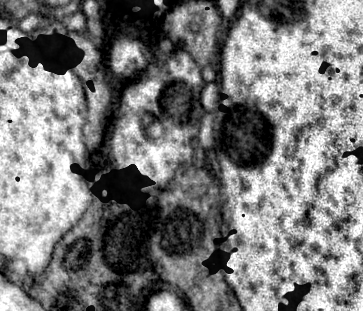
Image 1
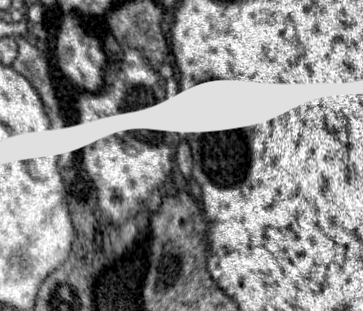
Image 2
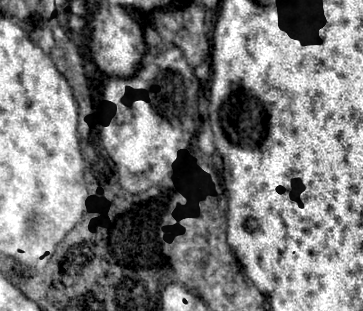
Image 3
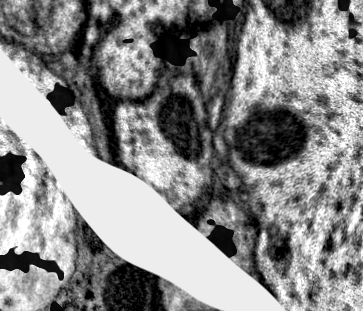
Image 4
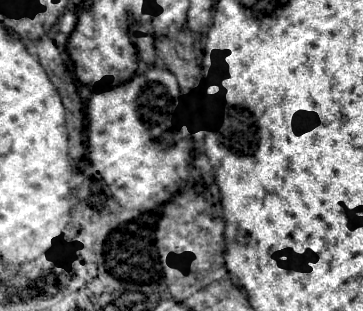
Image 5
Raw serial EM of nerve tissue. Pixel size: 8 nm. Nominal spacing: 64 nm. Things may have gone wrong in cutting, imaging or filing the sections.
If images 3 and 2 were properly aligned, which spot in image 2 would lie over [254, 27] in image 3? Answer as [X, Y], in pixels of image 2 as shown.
[215, 25]

